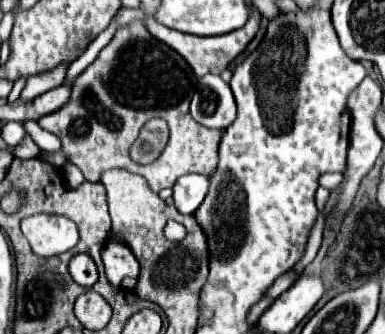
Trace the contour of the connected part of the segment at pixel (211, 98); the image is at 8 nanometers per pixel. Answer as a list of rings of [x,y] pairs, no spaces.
[[[205,75],[197,83],[197,91],[191,101],[191,115],[205,127],[227,129],[235,121],[235,97],[219,75]]]

